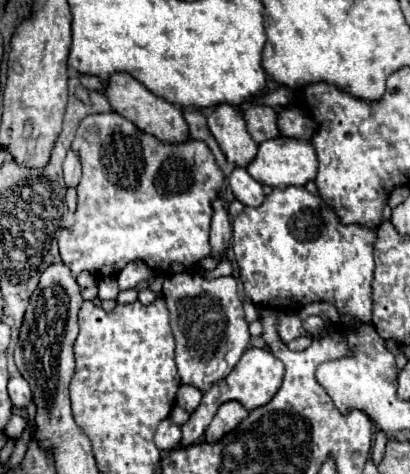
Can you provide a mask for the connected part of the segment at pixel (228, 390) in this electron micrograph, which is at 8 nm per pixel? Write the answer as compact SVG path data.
M248 348L248 350L242 354L242 358L240 358L240 362L236 364L236 368L234 368L224 380L220 380L218 384L212 384L212 388L210 388L208 392L204 392L198 410L196 410L196 412L190 416L190 420L181 427L182 442L180 442L180 444L182 444L182 446L192 446L192 444L196 444L196 442L202 438L204 430L208 428L210 420L214 418L218 406L224 404L224 402L236 400L236 402L240 402L240 404L242 404L244 408L248 408L248 410L254 410L254 408L260 408L260 406L268 404L268 402L274 398L276 390L280 388L282 376L284 376L284 364L282 364L272 352L262 350L262 348Z

